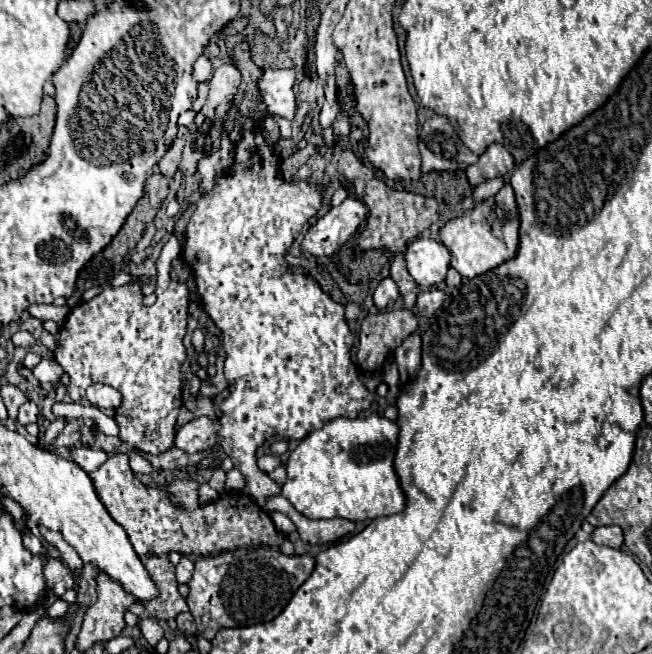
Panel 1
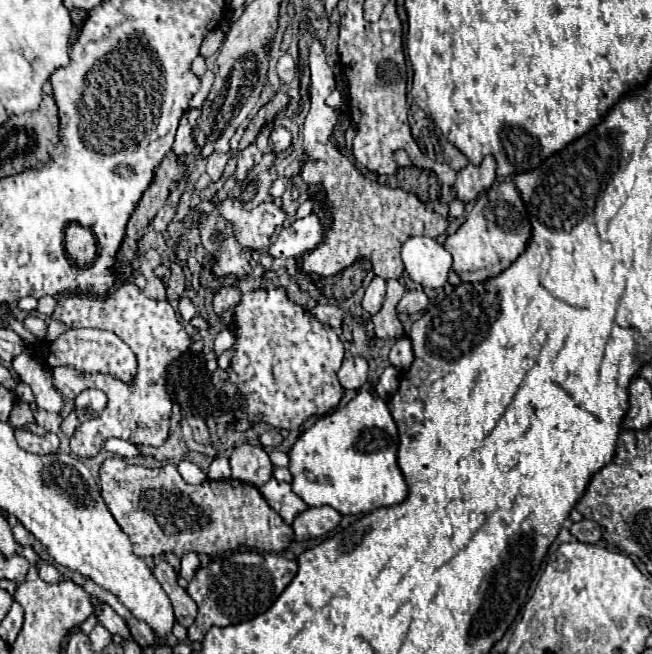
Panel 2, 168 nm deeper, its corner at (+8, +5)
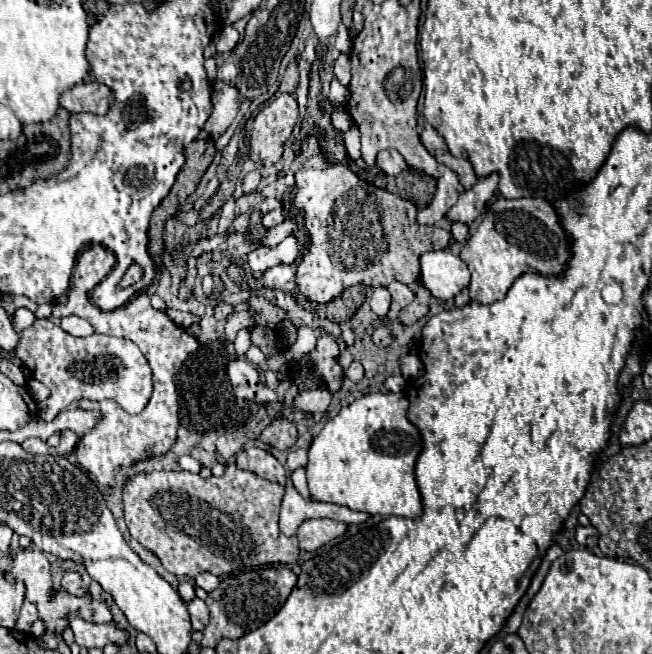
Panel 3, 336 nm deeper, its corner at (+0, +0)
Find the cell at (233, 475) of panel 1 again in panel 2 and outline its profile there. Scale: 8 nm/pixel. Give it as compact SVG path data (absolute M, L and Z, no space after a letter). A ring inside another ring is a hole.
M249 443L239 445L231 453L231 471L233 479L261 487L271 479L273 465L263 447L253 447Z

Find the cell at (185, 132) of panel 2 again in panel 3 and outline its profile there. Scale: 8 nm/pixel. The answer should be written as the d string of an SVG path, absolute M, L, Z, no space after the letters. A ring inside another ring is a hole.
M221 80L213 82L213 114L205 124L205 132L211 136L221 136L229 124L235 120L241 106L241 94L235 86L229 86Z

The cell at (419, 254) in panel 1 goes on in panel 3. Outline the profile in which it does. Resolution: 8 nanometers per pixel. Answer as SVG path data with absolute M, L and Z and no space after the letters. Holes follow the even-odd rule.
M439 250L421 256L421 280L435 298L451 300L469 286L471 272L459 256Z

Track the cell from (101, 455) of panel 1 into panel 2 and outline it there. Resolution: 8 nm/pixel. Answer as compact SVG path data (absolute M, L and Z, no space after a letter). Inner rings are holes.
M107 439L105 449L111 451L113 455L119 455L119 457L137 457L139 455L137 447L133 443L123 441L123 439Z

